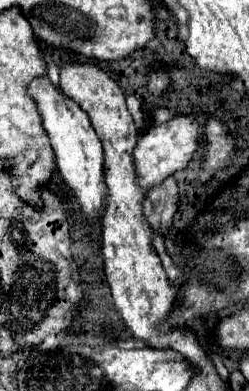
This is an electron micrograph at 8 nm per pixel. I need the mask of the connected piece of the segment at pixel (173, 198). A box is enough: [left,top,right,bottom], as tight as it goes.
[143,175,179,235]

